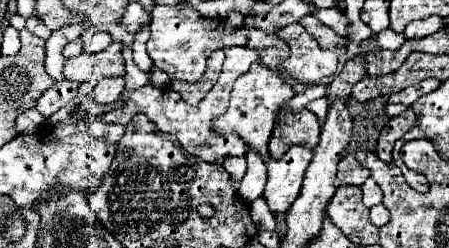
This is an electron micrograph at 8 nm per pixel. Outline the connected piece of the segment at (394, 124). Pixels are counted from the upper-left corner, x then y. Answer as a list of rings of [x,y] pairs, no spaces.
[[[409,107],[405,113],[389,119],[389,123],[383,127],[383,131],[381,131],[381,135],[379,135],[377,149],[375,149],[375,153],[377,153],[377,157],[379,157],[381,161],[391,163],[391,151],[393,151],[395,141],[401,139],[401,137],[415,125],[415,121],[417,121],[417,117],[415,117],[415,113],[411,111],[411,107]]]

